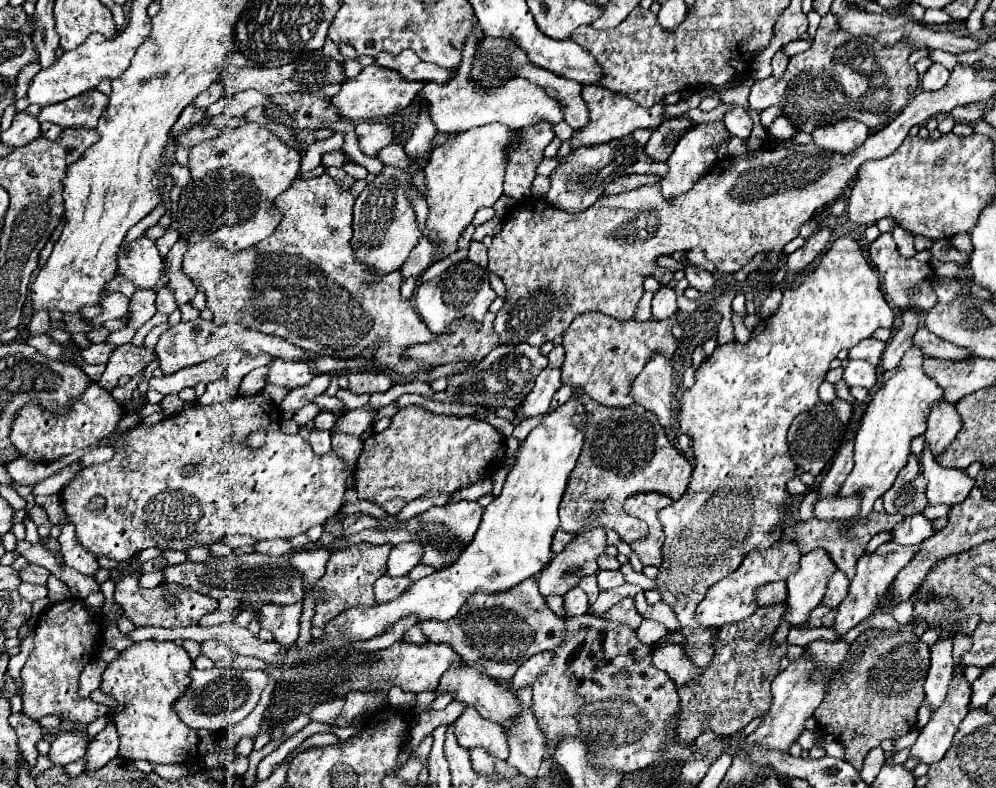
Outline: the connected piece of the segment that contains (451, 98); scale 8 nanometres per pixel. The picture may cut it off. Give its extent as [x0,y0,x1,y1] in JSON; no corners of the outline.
[419,25,563,133]

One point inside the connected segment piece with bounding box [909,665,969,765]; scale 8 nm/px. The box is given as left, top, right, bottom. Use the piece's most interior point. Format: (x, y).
(932, 744)

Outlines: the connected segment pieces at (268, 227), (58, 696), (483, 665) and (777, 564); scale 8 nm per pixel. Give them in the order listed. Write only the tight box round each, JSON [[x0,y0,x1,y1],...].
[[173,123,301,249],[21,599,109,727],[419,579,565,681],[695,541,801,627]]

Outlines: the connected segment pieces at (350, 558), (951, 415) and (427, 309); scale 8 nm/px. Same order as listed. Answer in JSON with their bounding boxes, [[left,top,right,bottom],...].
[[307,543,391,627],[921,401,961,459],[415,259,497,335]]

